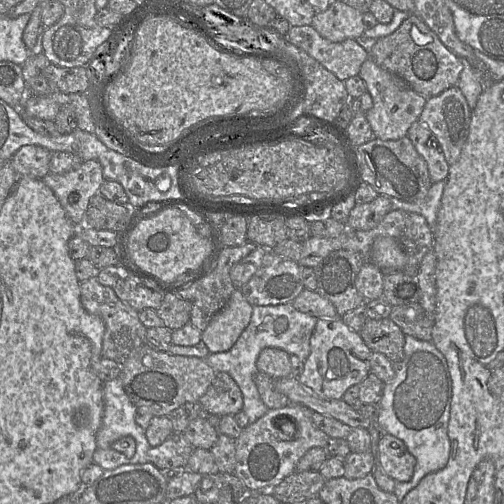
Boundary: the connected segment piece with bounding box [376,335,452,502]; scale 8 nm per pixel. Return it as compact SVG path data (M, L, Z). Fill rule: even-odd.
M405 335L404 359L393 363L393 369L394 378L384 384L376 425L382 435L392 435L403 441L416 459L412 478L395 483L393 493L401 502L424 476L442 470L448 463L451 452L448 423L452 380L447 361L435 345L410 335Z

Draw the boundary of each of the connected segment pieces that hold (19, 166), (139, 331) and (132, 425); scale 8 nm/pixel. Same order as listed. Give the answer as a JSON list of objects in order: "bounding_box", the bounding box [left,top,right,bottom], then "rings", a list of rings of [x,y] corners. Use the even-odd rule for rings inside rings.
[{"bounding_box":[10,145,51,179],"rings":[[[37,145],[21,147],[10,159],[19,177],[42,179],[49,171],[51,152]]]},{"bounding_box":[80,277,147,364],"rings":[[[91,277],[80,283],[80,301],[88,313],[99,316],[105,323],[102,357],[121,364],[145,345],[147,328],[139,319],[139,311],[119,299],[112,287],[104,286],[100,284],[96,277]]]},{"bounding_box":[93,376,149,470],"rings":[[[120,376],[104,382],[103,385],[104,410],[102,422],[99,430],[96,433],[96,450],[93,454],[93,462],[101,466],[103,470],[112,470],[125,464],[144,464],[149,462],[148,450],[149,444],[145,429],[135,422],[135,406],[127,396]],[[130,436],[136,442],[135,454],[132,457],[127,457],[123,453],[114,450],[112,443],[122,437]]]}]

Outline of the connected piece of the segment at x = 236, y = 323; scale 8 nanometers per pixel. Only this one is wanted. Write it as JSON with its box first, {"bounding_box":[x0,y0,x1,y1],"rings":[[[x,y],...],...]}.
{"bounding_box":[201,289,253,353],"rings":[[[236,289],[226,305],[213,316],[202,332],[201,341],[209,352],[220,353],[230,350],[249,325],[252,311],[253,306],[240,289]]]}

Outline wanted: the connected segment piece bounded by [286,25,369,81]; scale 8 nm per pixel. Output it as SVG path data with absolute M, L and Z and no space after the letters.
M312 25L291 26L286 39L306 51L341 81L358 75L361 65L369 58L369 53L355 40L346 39L342 42L331 42L322 37Z

